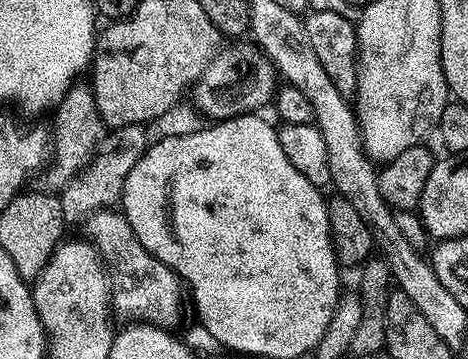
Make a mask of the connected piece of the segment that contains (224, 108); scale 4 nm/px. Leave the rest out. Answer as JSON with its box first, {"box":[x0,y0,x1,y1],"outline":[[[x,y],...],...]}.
{"box":[193,39,280,122],"outline":[[[242,39],[219,48],[210,65],[193,82],[194,105],[215,122],[226,121],[230,117],[241,117],[243,113],[258,113],[266,104],[273,102],[279,88],[280,77],[274,62],[266,56],[258,45]]]}

